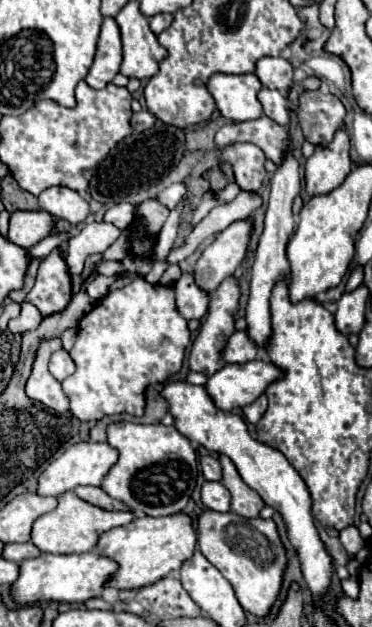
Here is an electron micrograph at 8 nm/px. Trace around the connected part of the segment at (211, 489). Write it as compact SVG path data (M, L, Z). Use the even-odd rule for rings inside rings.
M205 482L201 488L201 502L203 506L217 510L217 512L229 512L231 494L225 490L221 482Z

